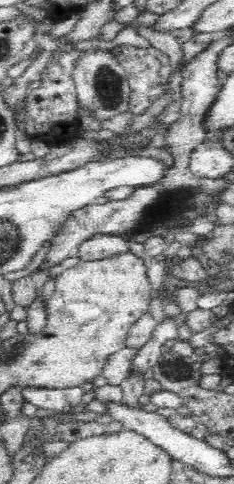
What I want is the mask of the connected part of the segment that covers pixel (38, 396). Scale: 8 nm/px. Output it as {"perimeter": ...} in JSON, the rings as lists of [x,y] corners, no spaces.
{"perimeter":[[[24,384],[21,394],[24,400],[36,404],[38,408],[68,412],[81,403],[85,392],[81,384],[64,387]]]}

